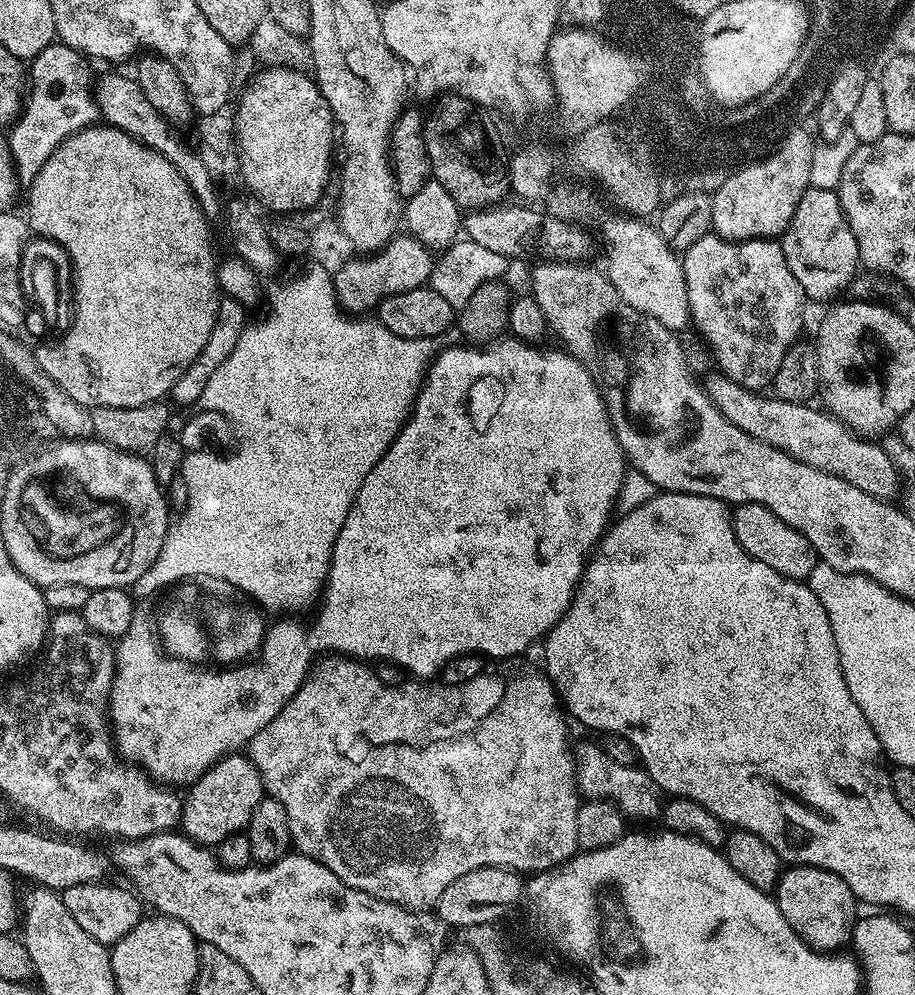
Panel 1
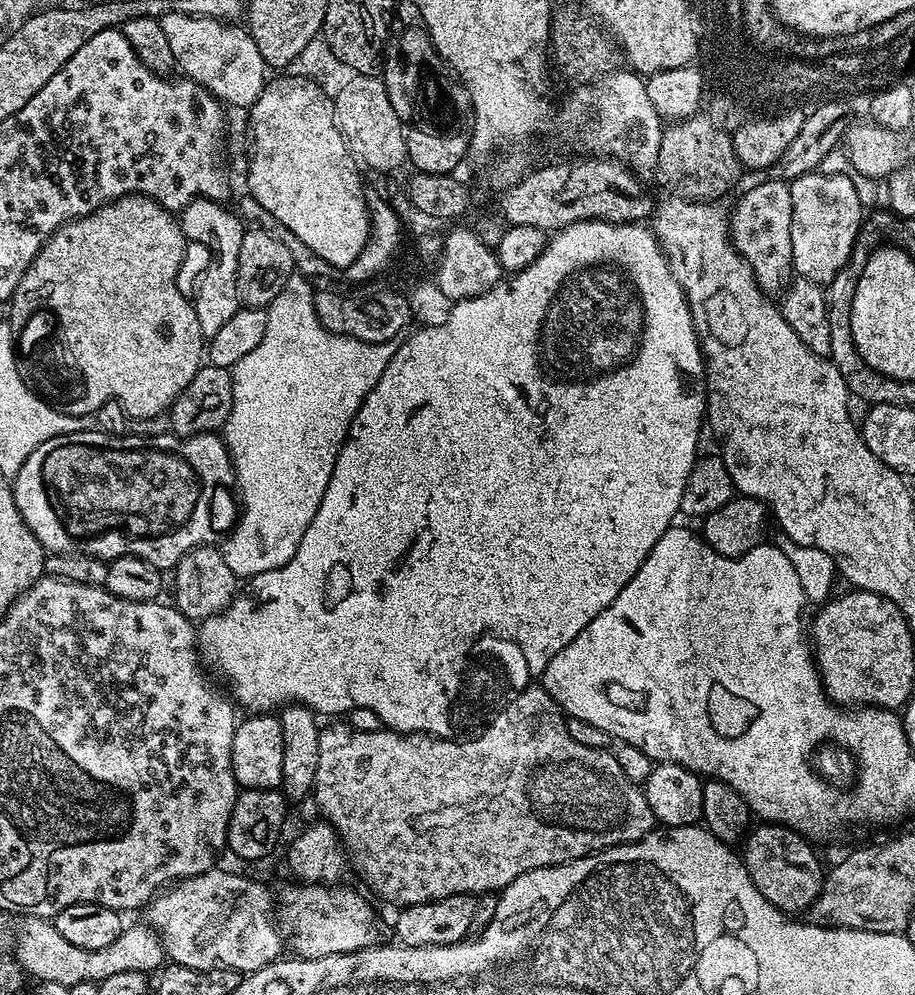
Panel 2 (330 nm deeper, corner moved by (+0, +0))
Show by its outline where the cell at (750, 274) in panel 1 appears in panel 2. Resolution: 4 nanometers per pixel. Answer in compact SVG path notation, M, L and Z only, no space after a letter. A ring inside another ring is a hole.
M761 179L761 184L756 184L730 212L730 235L732 245L736 248L736 253L746 261L758 286L769 297L776 298L783 293L784 289L792 283L794 279L794 269L792 267L792 247L790 246L790 222L792 221L792 207L790 206L790 190L788 184L782 180Z

